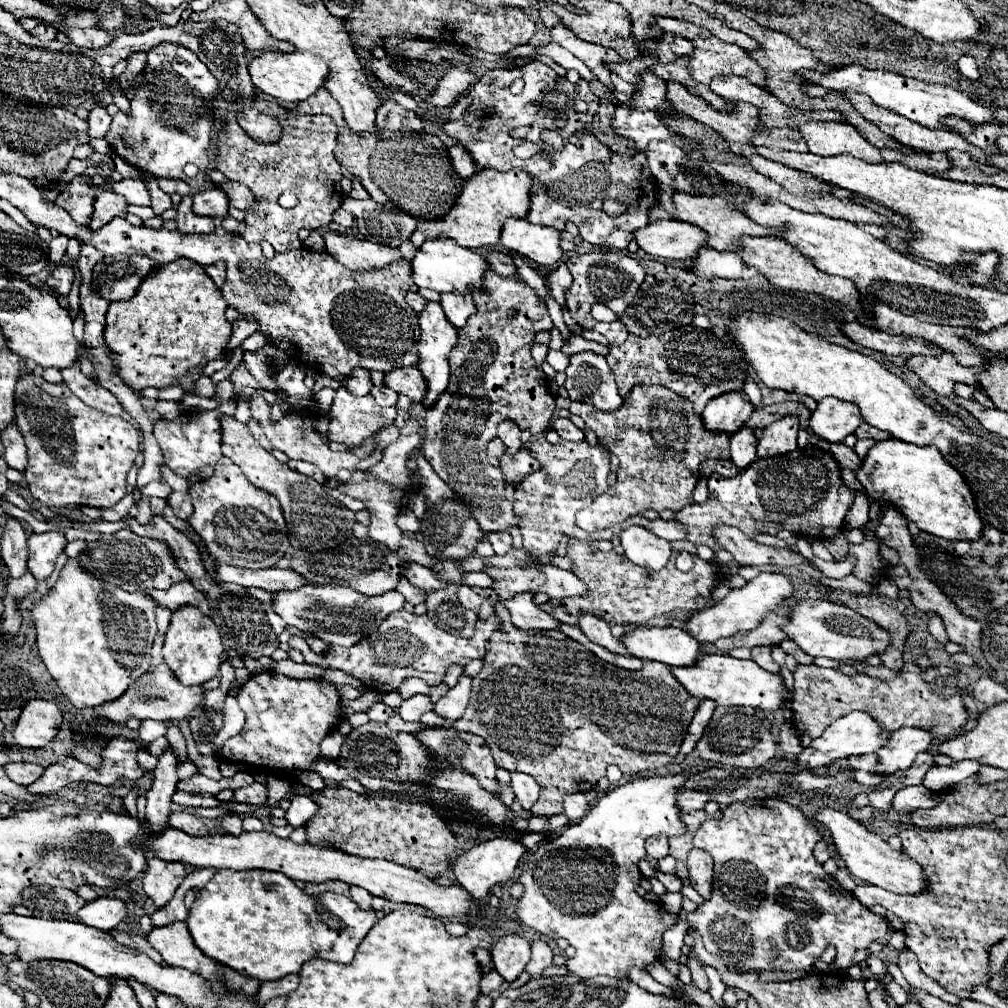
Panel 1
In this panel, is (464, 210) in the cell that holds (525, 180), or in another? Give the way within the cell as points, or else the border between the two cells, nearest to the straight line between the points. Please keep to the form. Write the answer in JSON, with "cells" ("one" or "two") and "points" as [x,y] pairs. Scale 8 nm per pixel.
{"cells":"one","points":[[494,196]]}

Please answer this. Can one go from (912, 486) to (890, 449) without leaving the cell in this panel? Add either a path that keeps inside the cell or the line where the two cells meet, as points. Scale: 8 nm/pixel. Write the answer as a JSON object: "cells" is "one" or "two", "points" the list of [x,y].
{"cells":"one","points":[[901,465]]}

